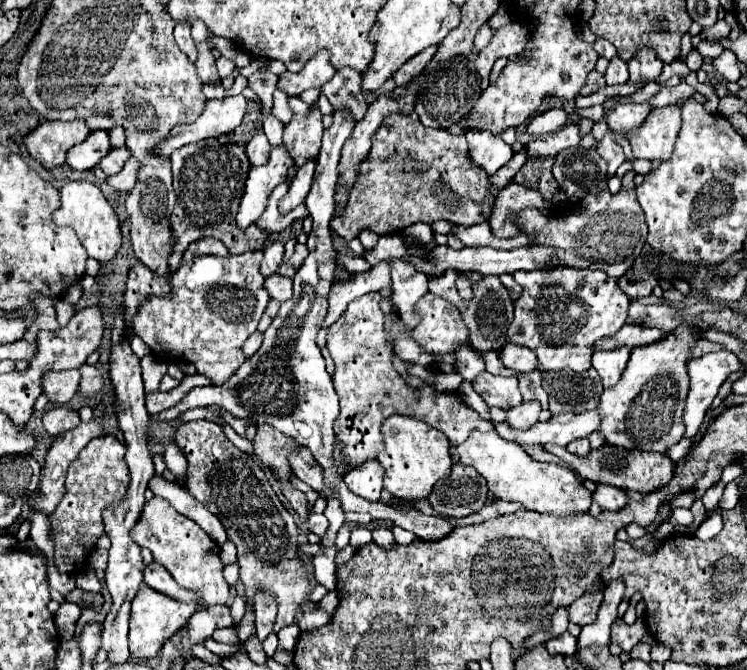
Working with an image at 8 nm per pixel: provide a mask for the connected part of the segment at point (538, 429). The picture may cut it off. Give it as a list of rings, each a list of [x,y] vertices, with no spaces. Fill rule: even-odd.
[[[586,411],[586,413],[562,413],[562,415],[552,415],[550,421],[538,423],[522,433],[518,429],[510,429],[506,423],[494,423],[494,429],[502,439],[516,441],[520,445],[546,445],[546,443],[556,443],[566,447],[570,441],[578,437],[588,437],[590,433],[598,431],[600,425],[600,413]]]

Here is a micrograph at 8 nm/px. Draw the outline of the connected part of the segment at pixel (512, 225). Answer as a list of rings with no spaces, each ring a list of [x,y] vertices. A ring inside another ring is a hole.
[[[508,183],[494,201],[494,211],[490,217],[490,229],[494,237],[514,237],[518,229],[518,213],[526,207],[538,207],[540,211],[550,211],[552,203],[546,203],[538,191],[526,189],[518,183]]]

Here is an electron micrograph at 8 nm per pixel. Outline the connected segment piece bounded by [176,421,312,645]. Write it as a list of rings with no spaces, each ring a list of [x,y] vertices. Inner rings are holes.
[[[212,421],[184,423],[176,431],[176,445],[188,461],[188,491],[222,521],[228,533],[228,541],[232,541],[238,549],[240,579],[246,585],[246,595],[250,599],[246,615],[238,627],[240,645],[254,631],[252,597],[258,589],[272,593],[278,601],[280,611],[274,623],[274,631],[292,625],[300,605],[306,601],[312,589],[310,569],[302,563],[302,559],[294,557],[298,549],[298,529],[288,509],[284,509],[276,497],[266,473],[260,465],[256,465],[254,457],[236,449],[224,435],[222,427]]]

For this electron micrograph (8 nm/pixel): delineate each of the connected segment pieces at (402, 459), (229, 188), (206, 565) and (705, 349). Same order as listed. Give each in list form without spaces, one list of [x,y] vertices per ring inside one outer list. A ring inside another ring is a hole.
[[[392,415],[382,423],[382,437],[384,451],[378,455],[378,461],[386,469],[384,489],[392,497],[402,501],[426,499],[438,479],[450,477],[450,441],[440,431],[428,427],[424,421],[404,415]]]
[[[224,137],[198,141],[174,151],[170,155],[170,161],[172,161],[172,175],[174,175],[174,191],[178,197],[174,213],[170,217],[172,229],[176,233],[176,247],[170,257],[172,271],[178,269],[186,245],[204,237],[220,239],[232,255],[258,251],[264,247],[266,233],[260,231],[256,225],[250,225],[244,231],[240,231],[234,225],[234,217],[238,213],[238,205],[244,193],[244,183],[250,171],[250,163],[242,145],[230,143]]]
[[[152,497],[146,501],[142,509],[142,521],[134,525],[134,533],[130,533],[134,541],[148,549],[156,563],[166,567],[166,571],[176,579],[178,585],[188,587],[198,593],[208,605],[226,605],[230,599],[230,587],[222,577],[220,549],[192,519],[180,515],[166,499]]]
[[[698,341],[696,345],[694,345],[694,353],[692,353],[692,357],[702,357],[702,355],[706,355],[706,353],[712,353],[712,351],[720,351],[720,349],[724,349],[722,345],[714,345],[712,341]]]

